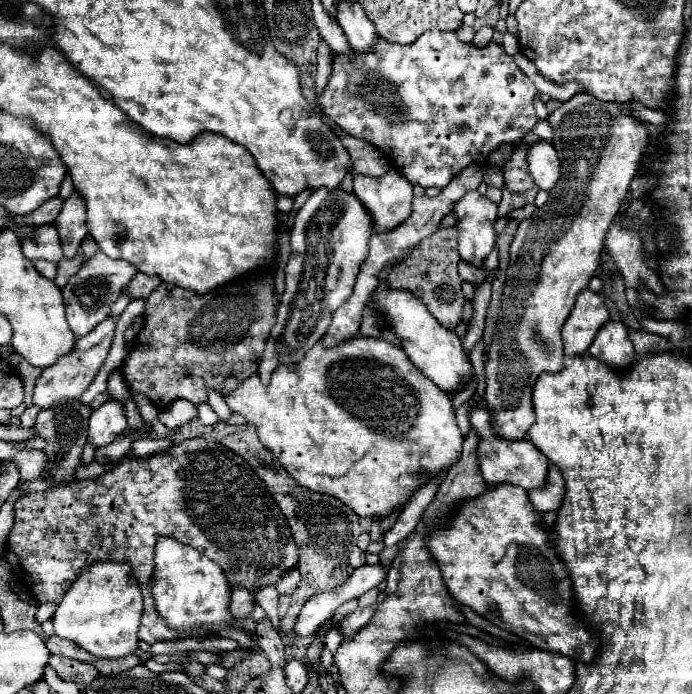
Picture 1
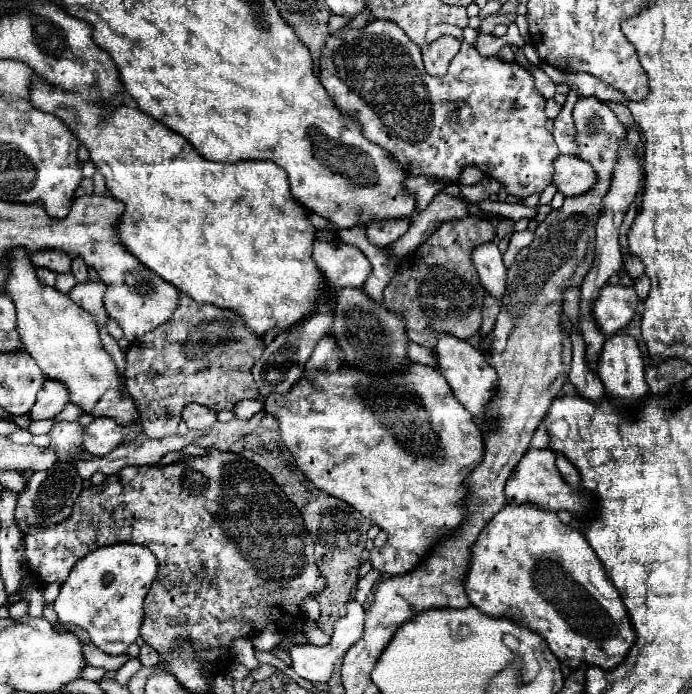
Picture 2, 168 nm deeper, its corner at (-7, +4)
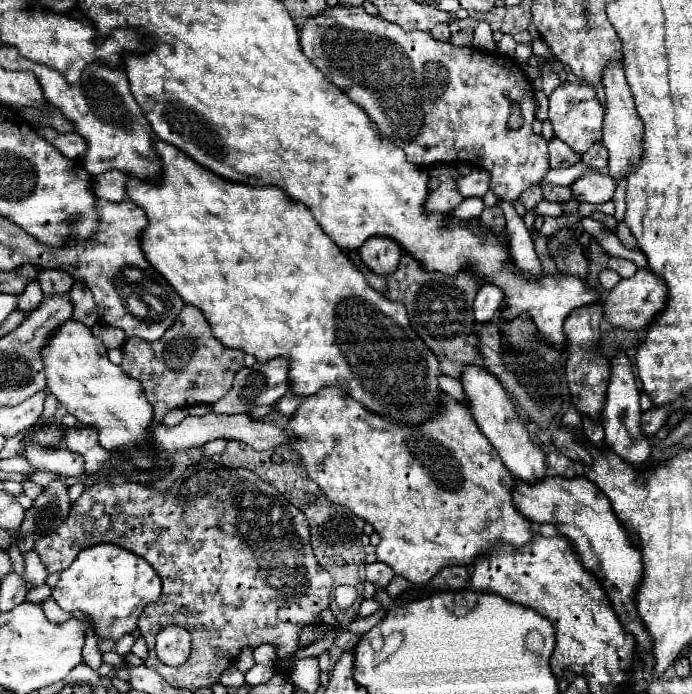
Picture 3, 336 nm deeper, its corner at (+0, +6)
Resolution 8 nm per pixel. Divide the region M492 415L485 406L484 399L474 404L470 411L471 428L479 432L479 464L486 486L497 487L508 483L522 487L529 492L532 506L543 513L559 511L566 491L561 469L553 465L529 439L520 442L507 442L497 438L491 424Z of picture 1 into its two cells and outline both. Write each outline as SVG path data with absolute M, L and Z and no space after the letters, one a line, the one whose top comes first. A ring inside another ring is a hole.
M484 399L474 404L470 411L471 428L479 432L479 464L486 486L497 487L508 483L509 485L522 487L526 491L544 488L547 482L549 460L539 451L529 439L520 442L507 442L497 438L491 424L492 415L485 406Z
M549 464L546 486L531 490L529 498L536 511L543 513L559 511L562 506L566 488L561 469L556 465Z

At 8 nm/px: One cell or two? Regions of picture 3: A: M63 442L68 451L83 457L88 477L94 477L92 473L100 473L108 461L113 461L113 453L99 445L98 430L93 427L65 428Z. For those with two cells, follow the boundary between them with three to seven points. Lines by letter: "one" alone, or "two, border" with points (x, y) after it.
A: one

